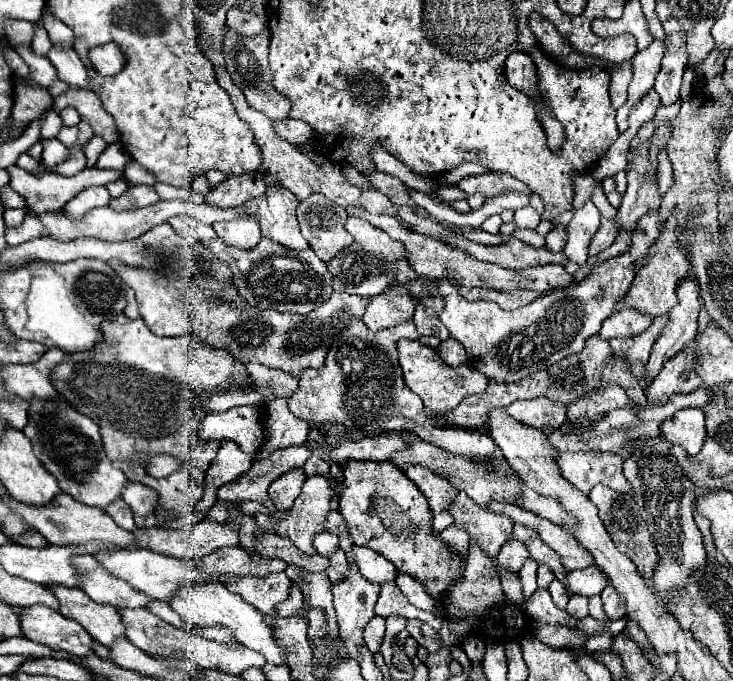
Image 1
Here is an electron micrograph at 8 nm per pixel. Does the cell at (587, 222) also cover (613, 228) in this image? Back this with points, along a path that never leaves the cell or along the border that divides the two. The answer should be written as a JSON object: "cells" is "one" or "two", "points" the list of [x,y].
{"cells":"two","points":[[589,256],[589,246],[591,240],[593,239],[593,236],[597,233],[597,230],[599,229],[600,217]]}

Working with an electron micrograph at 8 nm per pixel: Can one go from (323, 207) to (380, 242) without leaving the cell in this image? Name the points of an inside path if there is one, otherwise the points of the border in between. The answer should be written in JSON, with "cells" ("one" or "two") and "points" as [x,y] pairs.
{"cells":"two","points":[[328,263],[342,249],[345,249],[352,243],[352,237],[350,237],[350,234],[344,227],[348,217]]}

